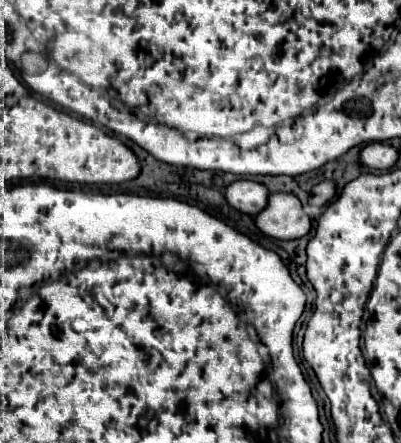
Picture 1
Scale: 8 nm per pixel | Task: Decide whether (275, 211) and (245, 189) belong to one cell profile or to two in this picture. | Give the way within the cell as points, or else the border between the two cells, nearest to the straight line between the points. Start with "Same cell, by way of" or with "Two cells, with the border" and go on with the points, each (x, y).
Two cells, with the border (254, 217), (256, 217), (258, 214), (260, 214), (260, 212), (262, 212), (264, 208), (266, 208), (271, 193)

